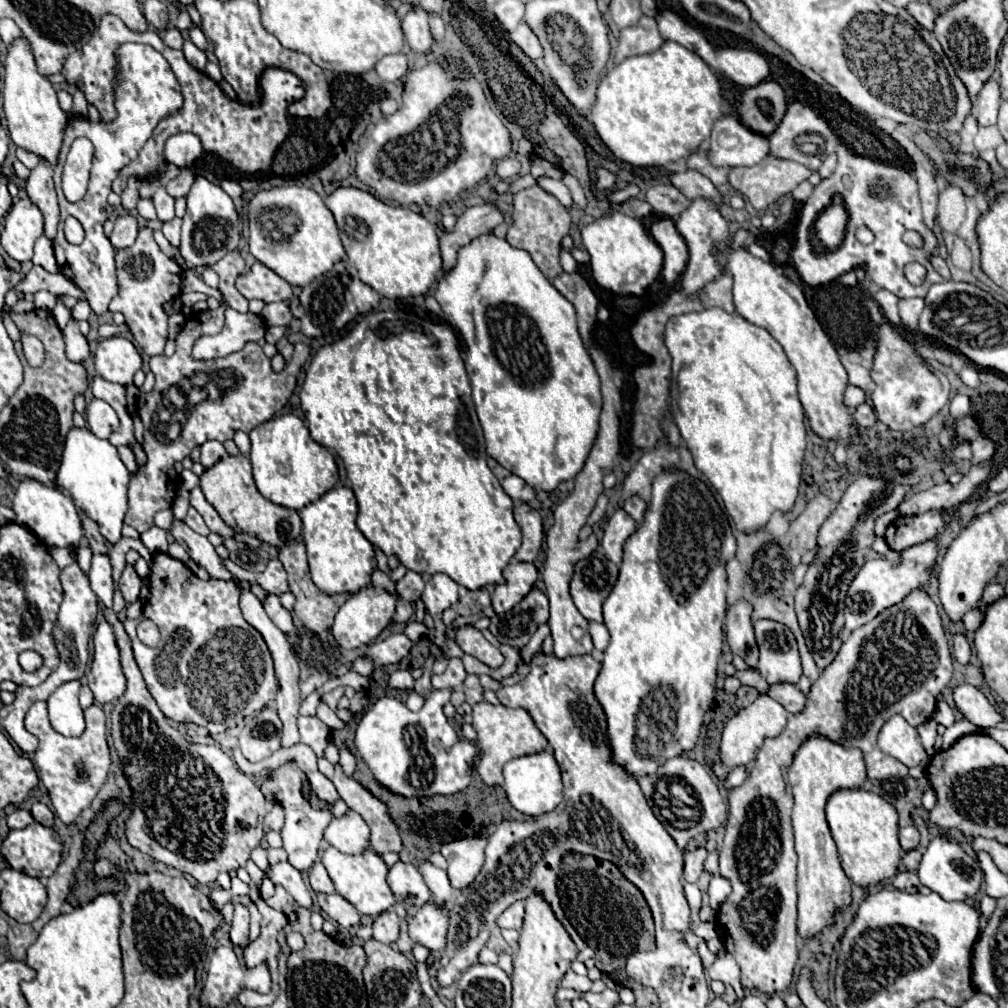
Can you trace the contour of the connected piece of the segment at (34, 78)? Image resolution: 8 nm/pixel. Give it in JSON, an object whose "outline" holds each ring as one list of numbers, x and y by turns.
{"outline":[[24,38,16,40,14,46,8,50,4,70,6,70,6,76,4,76,2,100,4,100,8,130,10,130,14,144,24,148,26,152,40,156,42,160,50,162,52,166,56,166,62,138,64,138,64,130,68,124,68,114,60,108,58,98,56,98,56,90,52,88,48,78,38,74,34,56,32,56,28,42]]}

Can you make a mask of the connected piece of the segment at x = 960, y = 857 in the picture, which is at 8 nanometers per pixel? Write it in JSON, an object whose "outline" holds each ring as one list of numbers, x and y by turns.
{"outline":[[934,838,930,846,924,850,918,878,924,886,928,886,932,892,940,894,944,900,966,900,972,898,982,884,982,870,976,862,976,858,968,856,956,842,948,842,946,838]]}

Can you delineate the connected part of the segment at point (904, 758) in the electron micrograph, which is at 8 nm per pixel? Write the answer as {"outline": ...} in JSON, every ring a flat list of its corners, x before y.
{"outline":[[892,716,892,720,888,720,888,724,880,730,878,746,884,754,900,760,908,768,926,760,926,750,920,744,916,728,912,728,902,716]]}

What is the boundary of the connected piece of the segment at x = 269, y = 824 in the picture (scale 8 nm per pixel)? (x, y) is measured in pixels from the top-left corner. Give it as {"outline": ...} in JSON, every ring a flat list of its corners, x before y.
{"outline":[[270,806,264,818,264,830,280,830,284,824,284,810,280,806]]}

